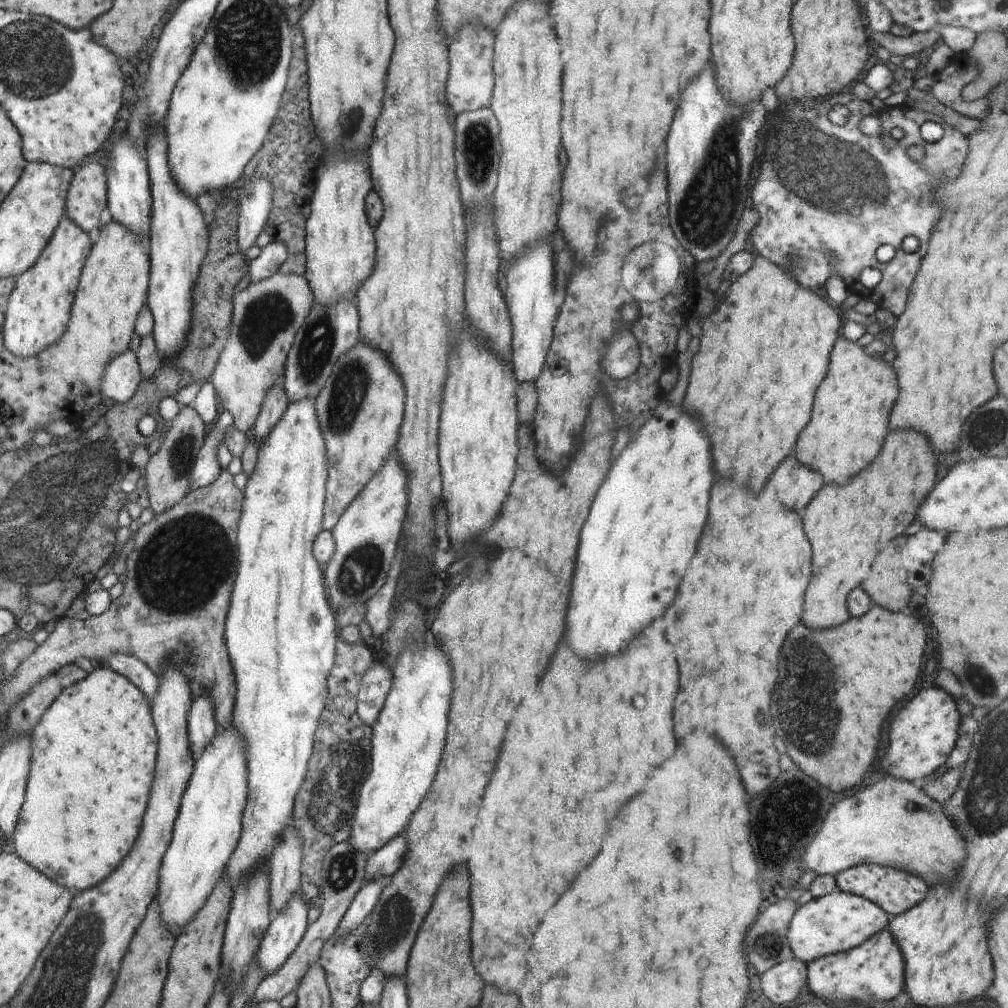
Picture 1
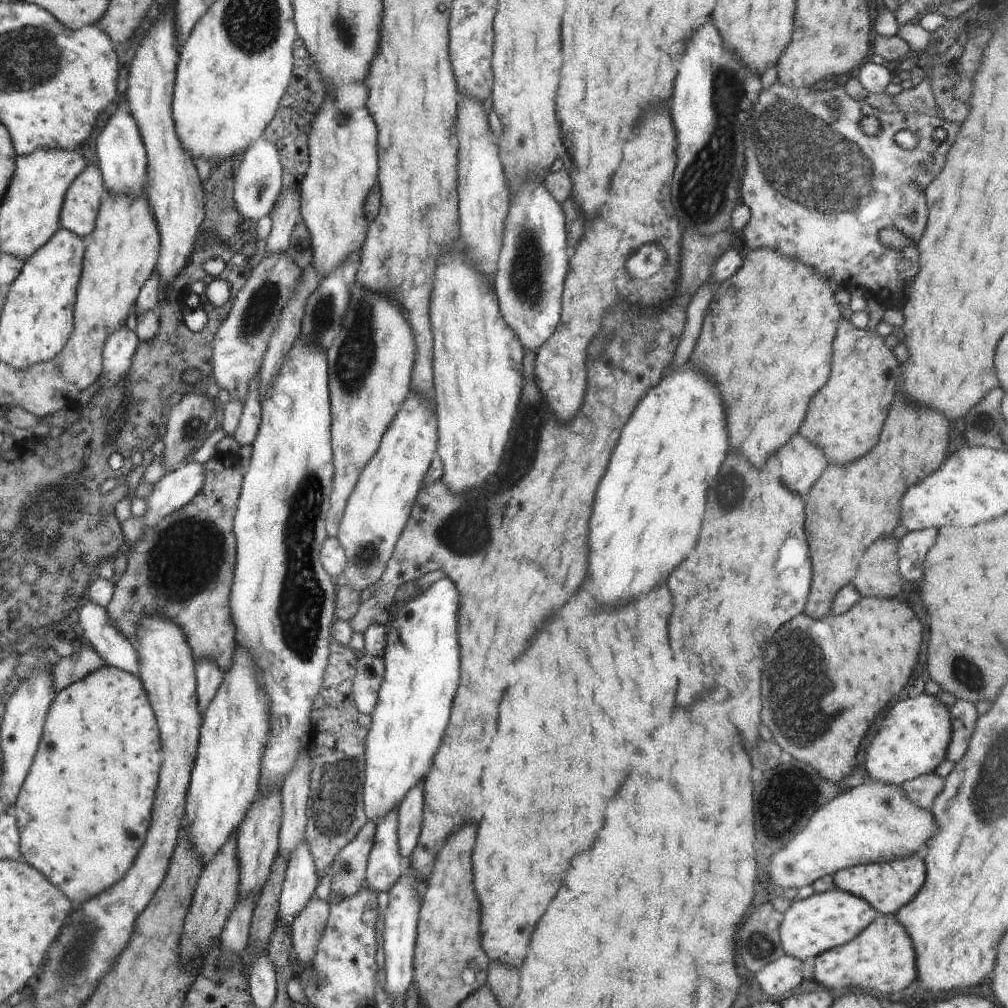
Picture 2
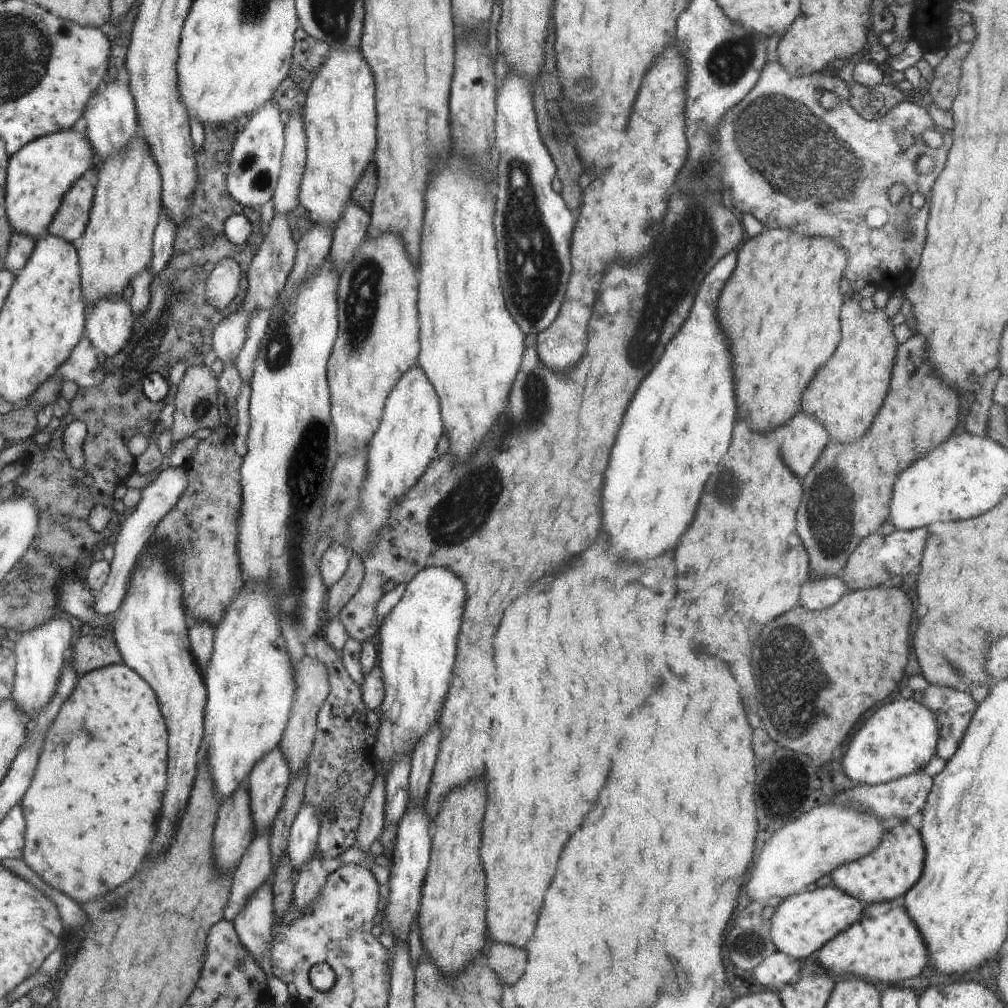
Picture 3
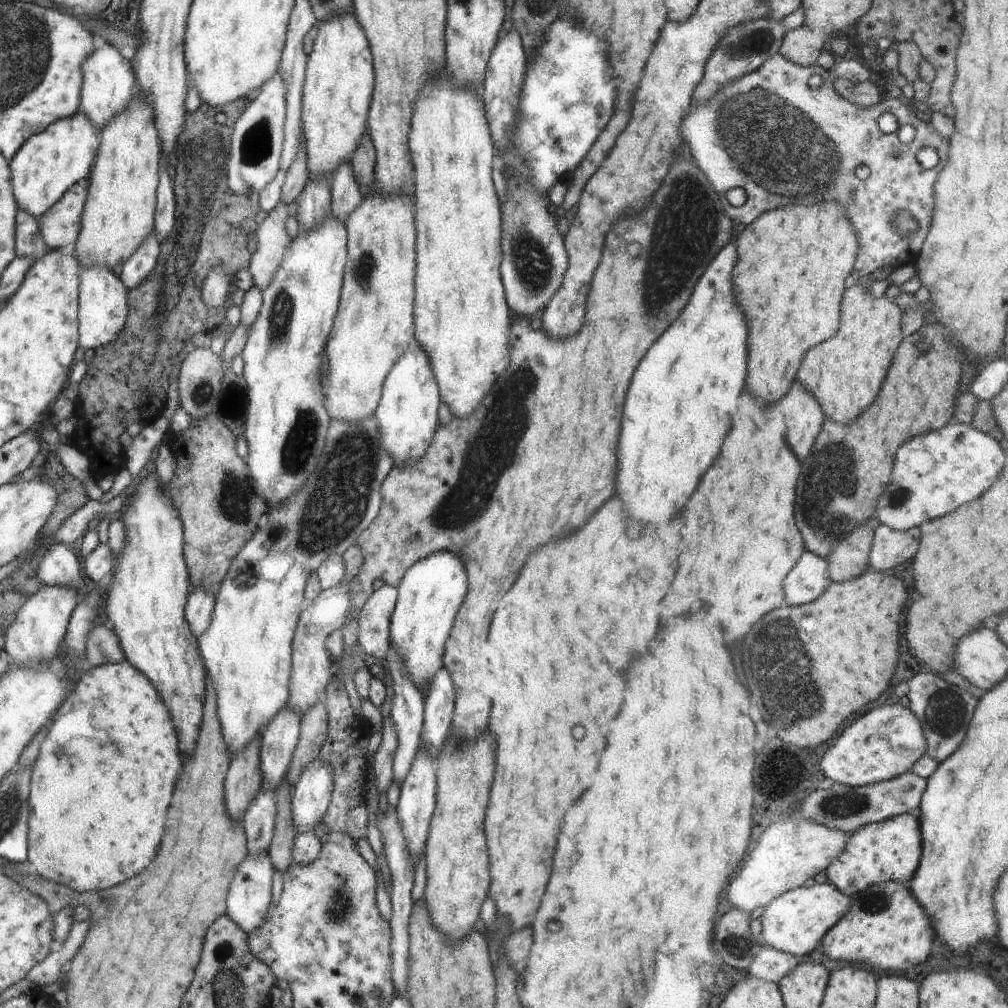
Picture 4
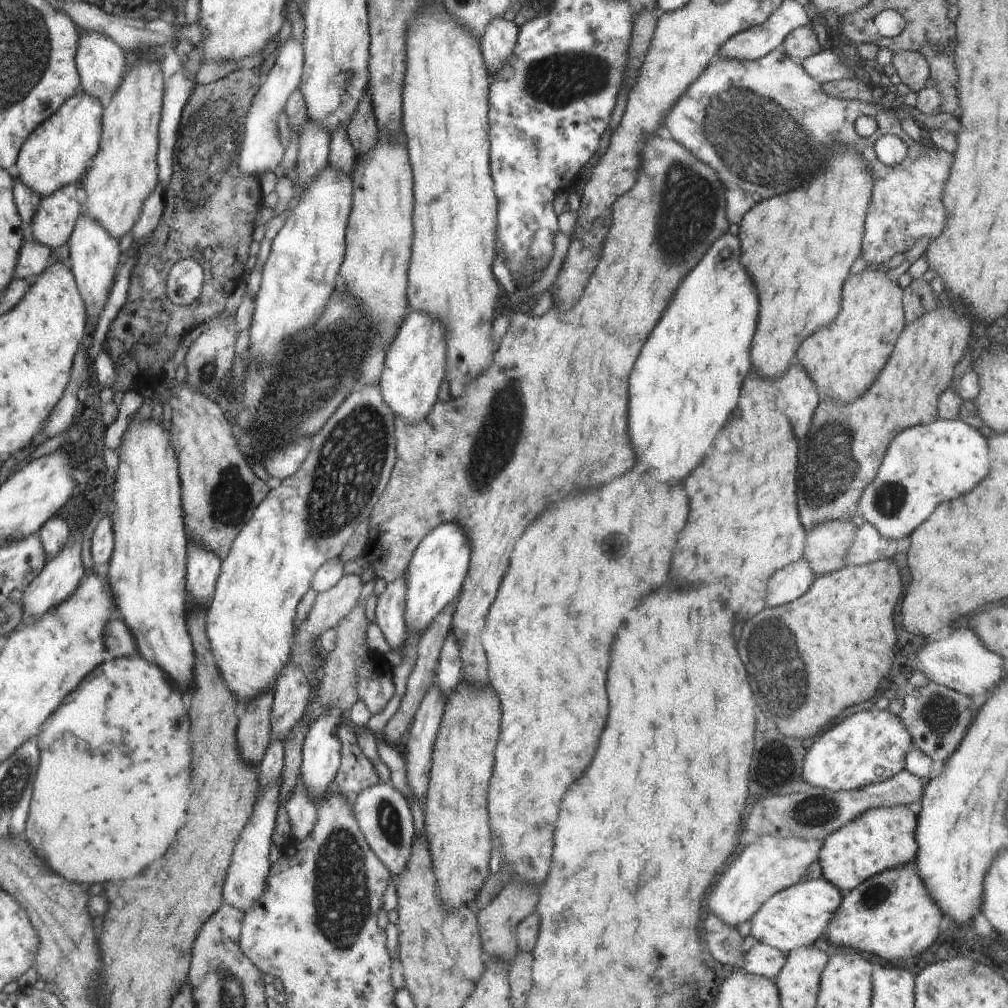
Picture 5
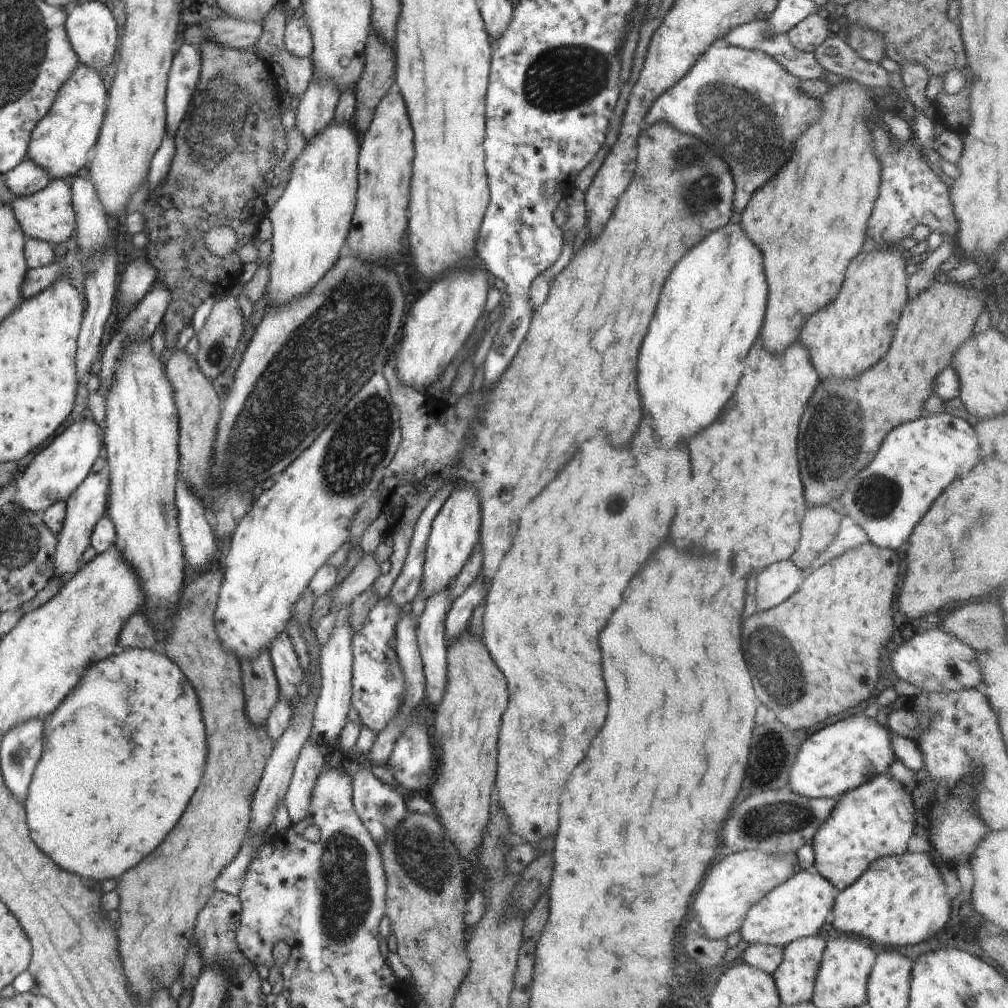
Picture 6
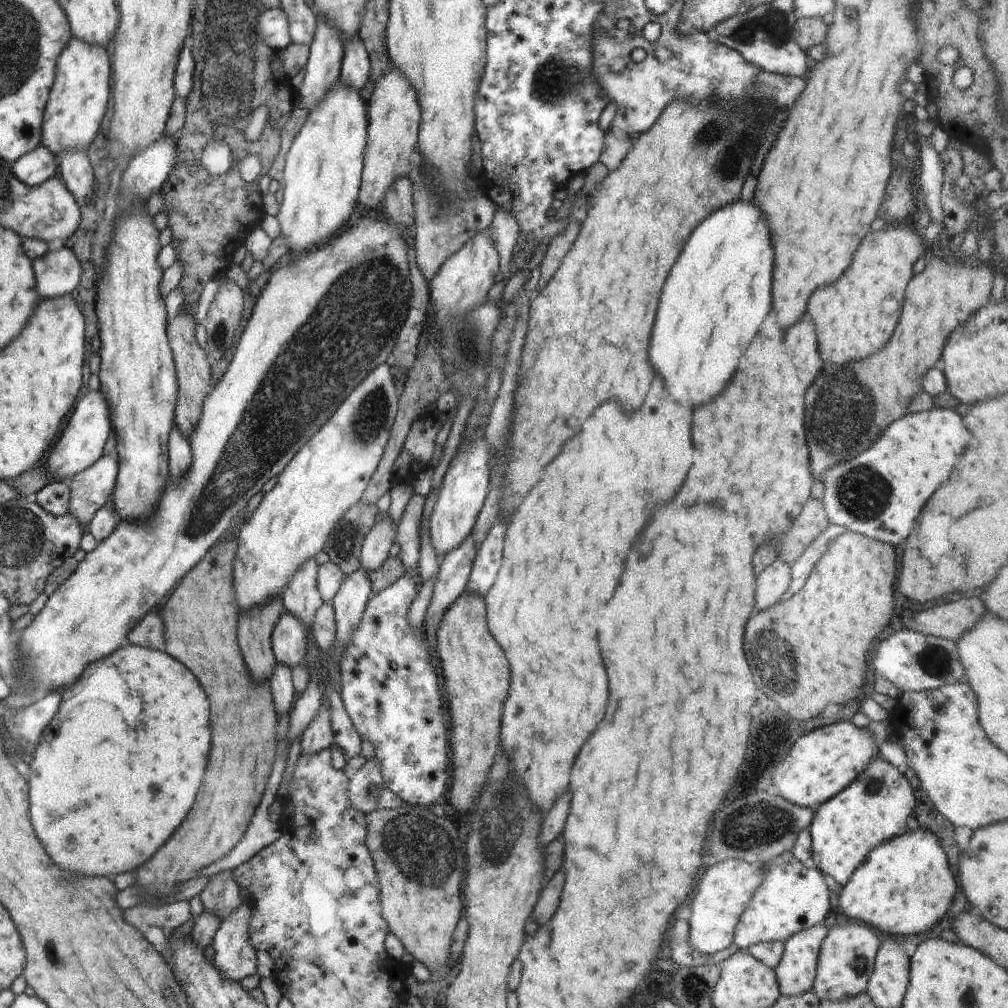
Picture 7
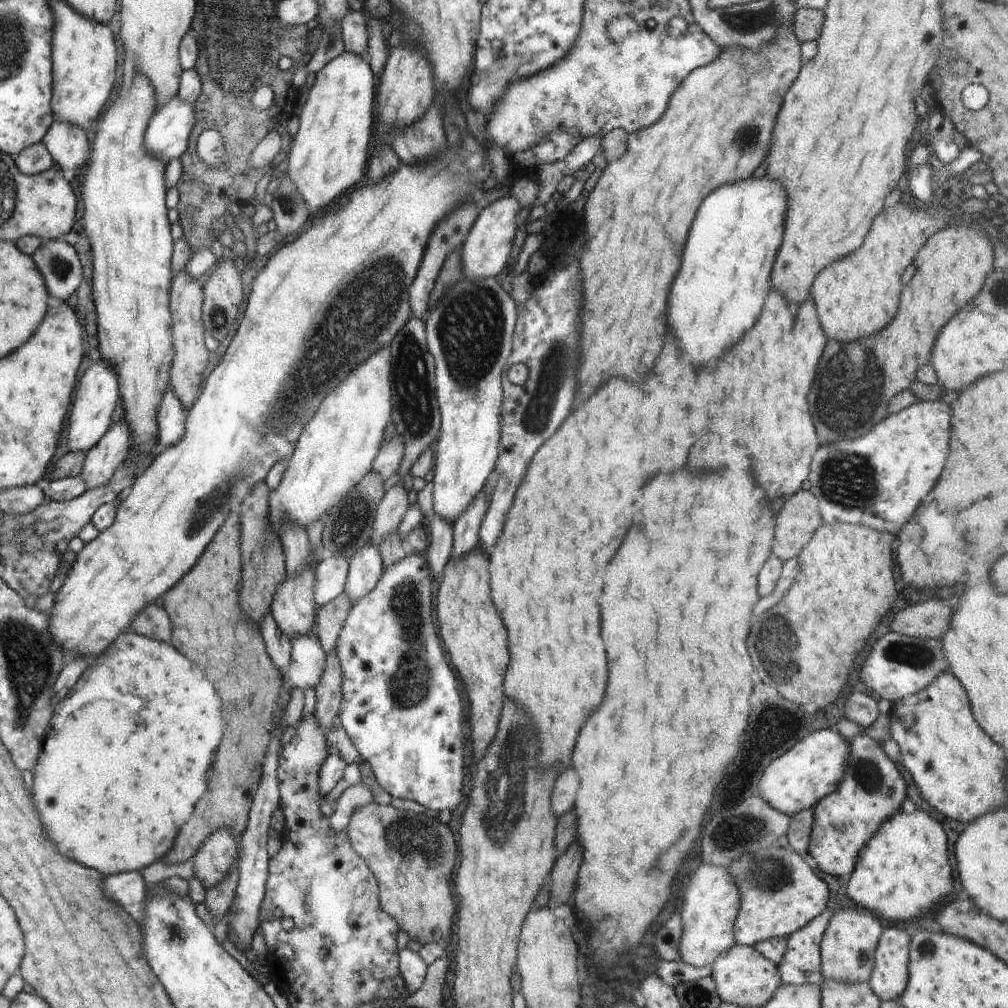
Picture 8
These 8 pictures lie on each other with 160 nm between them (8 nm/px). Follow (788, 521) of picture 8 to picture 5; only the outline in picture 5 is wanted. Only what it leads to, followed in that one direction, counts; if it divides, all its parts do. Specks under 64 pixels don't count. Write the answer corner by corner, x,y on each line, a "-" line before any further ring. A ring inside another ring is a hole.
828,521
807,532
803,552
819,577
840,570
847,565
847,552
854,542
857,526
852,521

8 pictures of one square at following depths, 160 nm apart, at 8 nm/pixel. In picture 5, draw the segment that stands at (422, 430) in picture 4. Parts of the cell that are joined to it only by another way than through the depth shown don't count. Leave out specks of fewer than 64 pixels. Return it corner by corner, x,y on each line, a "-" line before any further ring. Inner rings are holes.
410,310
385,356
384,370
378,384
384,404
395,420
400,417
415,425
427,420
437,402
438,389
445,379
445,327
427,314

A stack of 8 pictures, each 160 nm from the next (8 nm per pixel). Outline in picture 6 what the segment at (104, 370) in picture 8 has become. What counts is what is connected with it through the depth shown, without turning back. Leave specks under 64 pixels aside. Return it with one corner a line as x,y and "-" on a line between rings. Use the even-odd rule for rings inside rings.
85,413
81,420
73,421
71,426
64,427
61,434
53,438
46,448
40,450
15,480
13,484
15,492
10,502
40,516
49,506
72,496
90,474
92,464
98,458
98,452
102,448
98,428
96,424
92,424
92,421
94,419
90,414

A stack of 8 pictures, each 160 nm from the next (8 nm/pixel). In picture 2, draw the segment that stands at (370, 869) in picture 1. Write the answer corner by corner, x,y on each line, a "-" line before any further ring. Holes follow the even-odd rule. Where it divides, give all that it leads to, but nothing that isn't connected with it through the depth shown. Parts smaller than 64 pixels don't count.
423,782
412,787
397,808
397,843
400,856
405,861
414,852
423,825

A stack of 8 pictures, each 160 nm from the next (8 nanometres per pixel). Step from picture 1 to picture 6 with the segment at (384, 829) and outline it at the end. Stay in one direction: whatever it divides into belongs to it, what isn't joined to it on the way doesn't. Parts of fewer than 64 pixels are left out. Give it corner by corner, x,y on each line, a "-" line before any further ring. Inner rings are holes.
460,487
454,488
431,524
420,585
422,594
427,600
432,595
446,591
455,581
464,563
472,554
474,546
479,543
480,525
480,501
476,491

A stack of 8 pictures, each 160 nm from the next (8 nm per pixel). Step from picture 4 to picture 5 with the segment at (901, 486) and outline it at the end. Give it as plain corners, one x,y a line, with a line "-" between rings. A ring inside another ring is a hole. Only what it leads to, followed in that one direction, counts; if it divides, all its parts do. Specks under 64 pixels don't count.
940,419
927,425
916,425
903,430
892,446
888,448
882,466
874,480
863,490
858,506
866,523
870,523
884,537
898,540
908,536
916,526
920,526
940,502
950,502
968,494
990,468
988,444
982,433
958,419

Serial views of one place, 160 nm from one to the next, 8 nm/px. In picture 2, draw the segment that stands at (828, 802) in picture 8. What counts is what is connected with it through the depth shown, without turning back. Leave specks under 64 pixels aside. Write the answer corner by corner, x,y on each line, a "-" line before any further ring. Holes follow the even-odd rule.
917,853
914,857
901,861
856,865
840,869
835,872
833,879
838,889
863,898
877,910
878,914
892,916
906,906
924,886
926,871
922,855

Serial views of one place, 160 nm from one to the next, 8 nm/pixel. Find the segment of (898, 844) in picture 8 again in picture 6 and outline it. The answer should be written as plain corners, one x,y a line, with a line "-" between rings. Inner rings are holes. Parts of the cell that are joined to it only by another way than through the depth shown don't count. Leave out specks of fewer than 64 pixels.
906,852
874,861
862,876
835,898
827,931
860,936
870,944
914,946
942,930
950,918
946,886
930,854

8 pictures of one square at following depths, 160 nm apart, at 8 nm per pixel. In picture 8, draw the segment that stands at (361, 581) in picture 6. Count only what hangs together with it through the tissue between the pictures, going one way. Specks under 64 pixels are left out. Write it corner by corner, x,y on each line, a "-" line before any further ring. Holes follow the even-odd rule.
395,483
384,493
376,509
370,543
379,546
380,541
397,532
399,524
409,509
408,498
411,495
412,493
400,483

